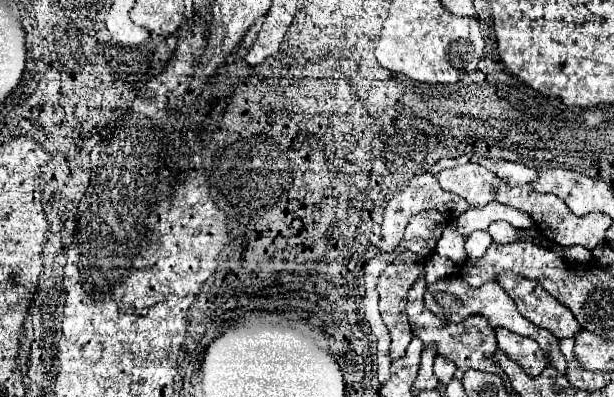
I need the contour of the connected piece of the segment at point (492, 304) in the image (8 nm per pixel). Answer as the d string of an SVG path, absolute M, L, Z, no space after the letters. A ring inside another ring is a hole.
M447 275L447 277L431 283L431 285L427 287L423 299L425 299L425 307L427 307L431 313L435 313L437 317L445 319L445 321L461 323L461 321L465 321L469 315L483 315L493 329L497 329L497 327L507 327L507 329L513 331L513 333L519 333L519 335L525 335L525 337L535 339L535 341L539 343L539 347L543 349L543 353L547 355L549 367L553 367L553 369L557 369L561 375L565 375L565 371L567 371L567 361L565 361L565 357L563 357L563 353L561 353L561 349L559 349L559 339L557 339L553 333L549 333L549 331L533 325L529 319L525 319L525 317L517 311L515 301L505 293L505 289L501 289L501 285L499 285L497 281L489 281L489 283L485 283L483 287L473 289L473 287L467 285L467 281L465 281L461 275ZM437 291L449 291L451 295L457 295L457 297L461 299L461 303L463 303L463 311L459 311L459 313L445 313L441 307L437 307L437 303L433 301L433 293L437 293Z

